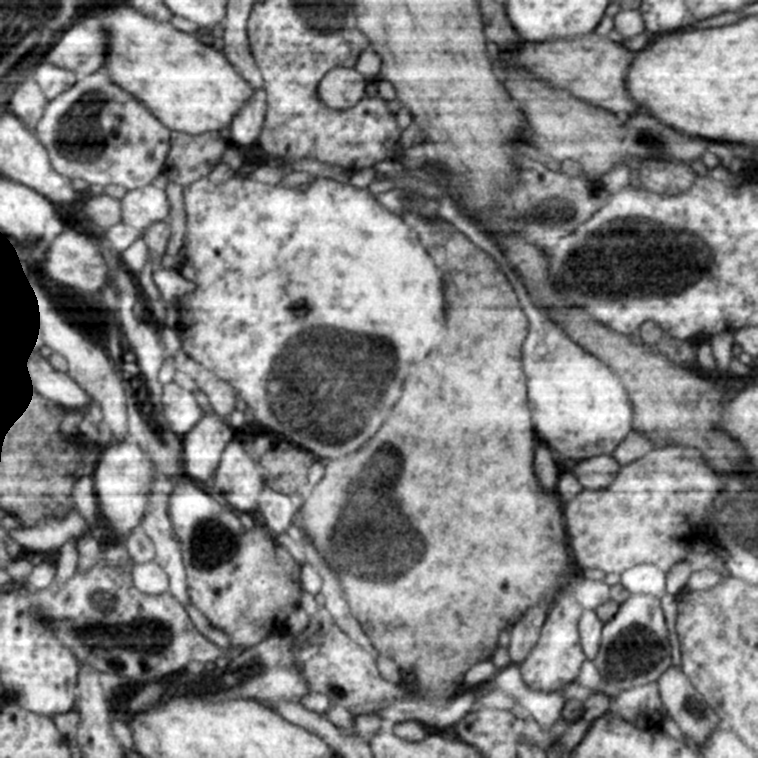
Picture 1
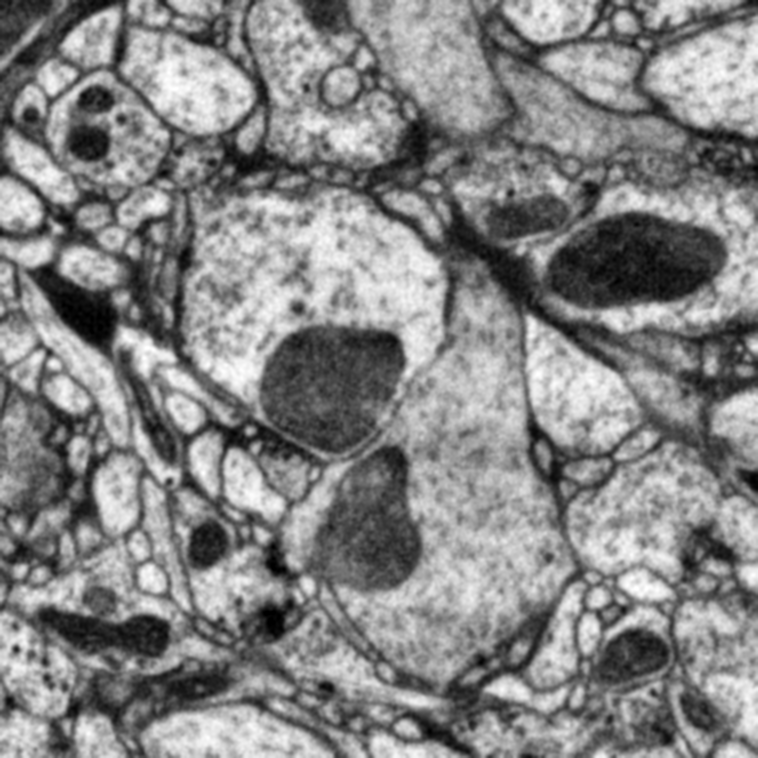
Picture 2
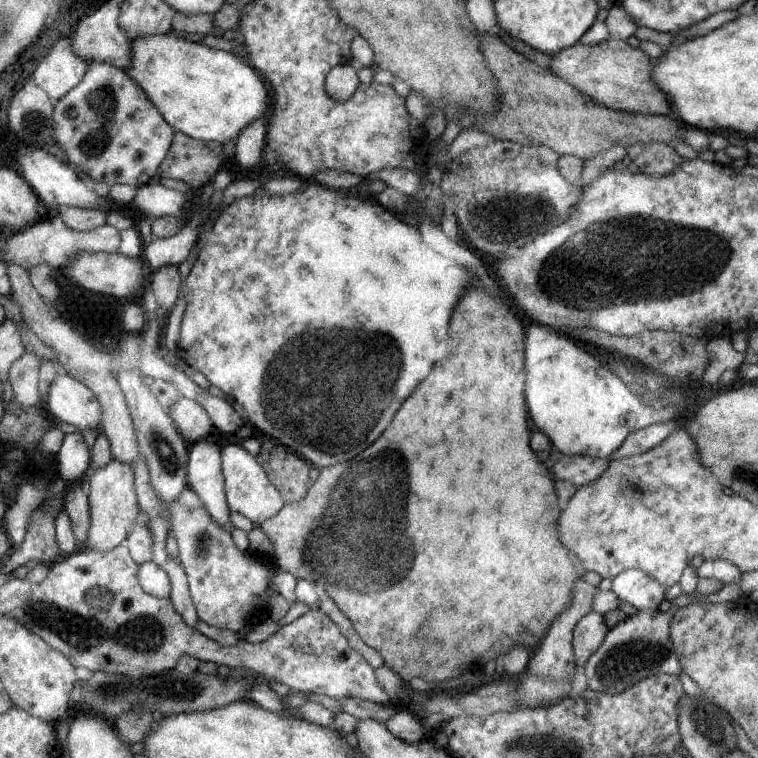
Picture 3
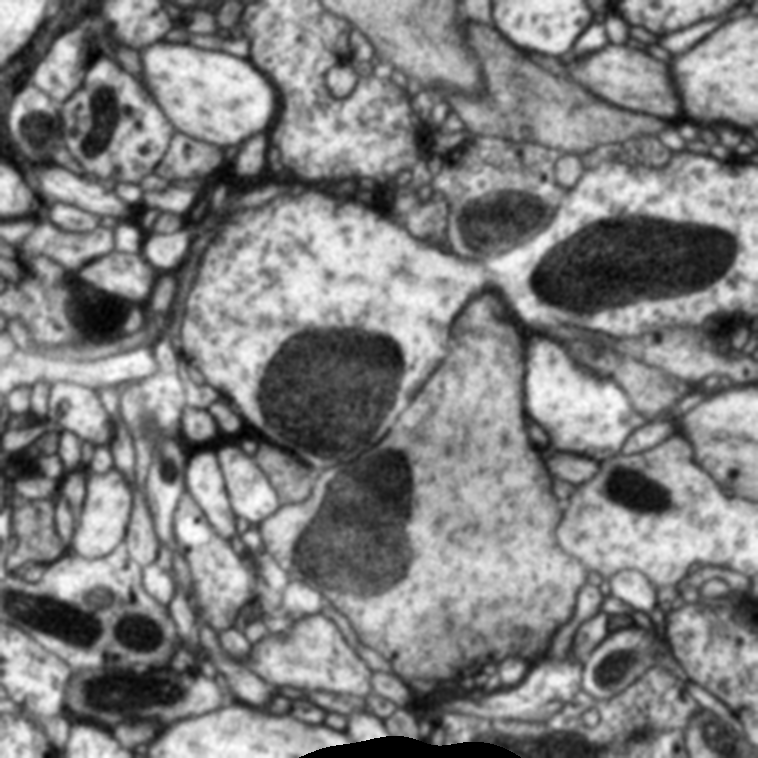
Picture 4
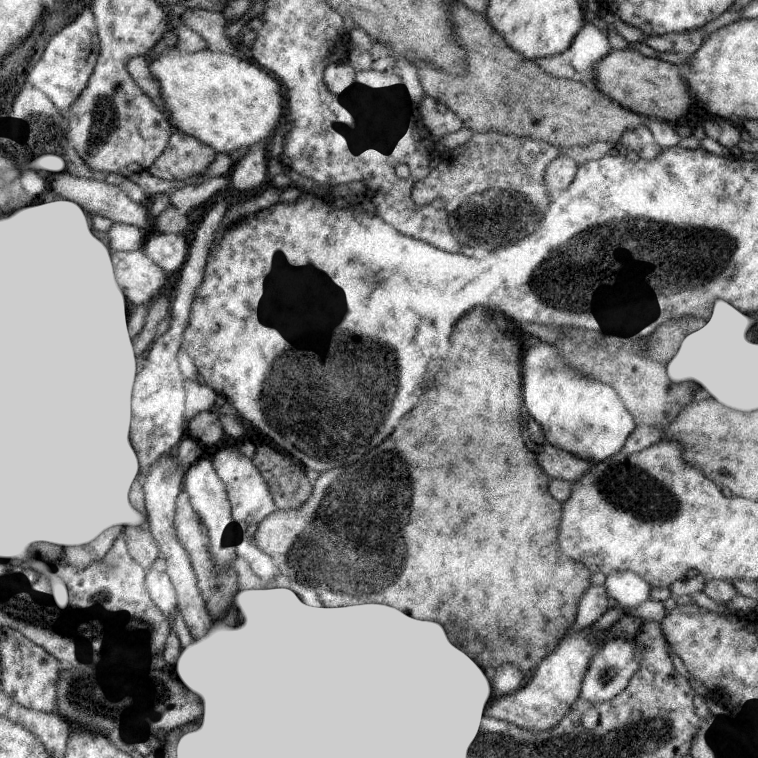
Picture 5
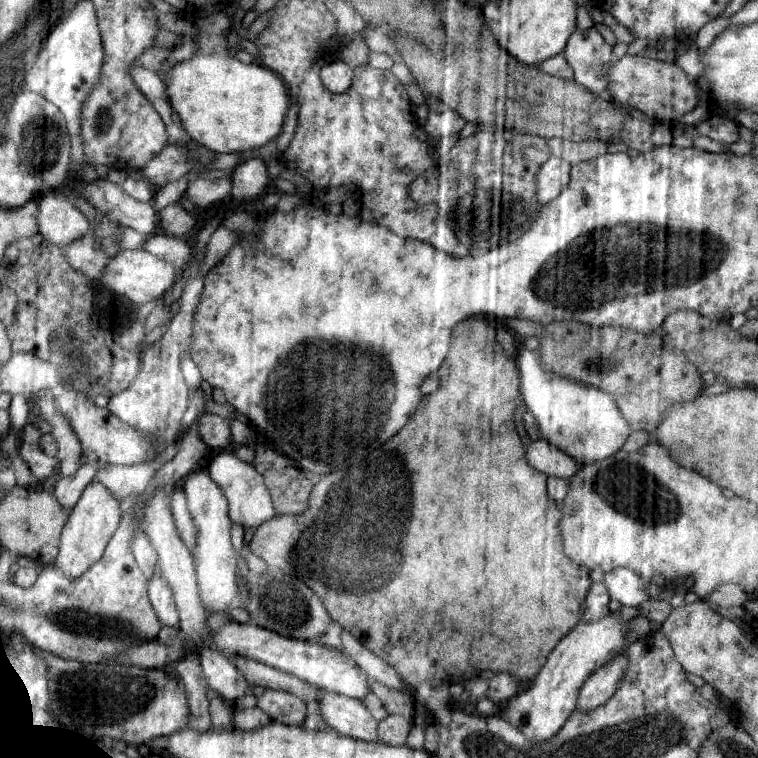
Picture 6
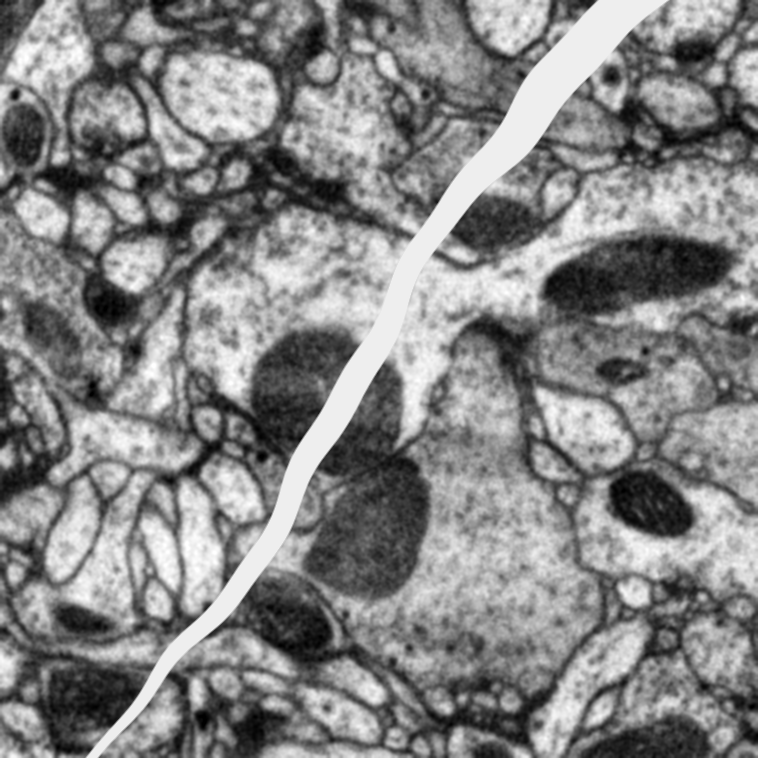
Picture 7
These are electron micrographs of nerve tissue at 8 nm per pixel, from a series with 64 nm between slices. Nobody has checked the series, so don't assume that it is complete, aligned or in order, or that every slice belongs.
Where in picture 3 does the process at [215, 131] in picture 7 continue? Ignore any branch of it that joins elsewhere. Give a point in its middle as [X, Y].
[205, 93]

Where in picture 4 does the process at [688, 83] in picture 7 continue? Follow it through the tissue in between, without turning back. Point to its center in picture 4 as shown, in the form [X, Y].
[630, 79]

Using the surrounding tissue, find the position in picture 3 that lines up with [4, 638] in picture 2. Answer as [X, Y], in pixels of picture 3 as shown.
[4, 638]

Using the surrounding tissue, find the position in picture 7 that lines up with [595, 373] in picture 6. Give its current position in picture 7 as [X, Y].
[608, 382]

